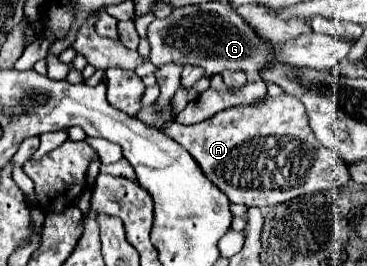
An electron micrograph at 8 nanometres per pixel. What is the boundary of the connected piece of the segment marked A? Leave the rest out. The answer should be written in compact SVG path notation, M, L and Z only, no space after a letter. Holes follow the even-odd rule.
M287 93L269 97L265 105L227 109L197 125L173 123L165 129L165 135L193 153L195 161L203 167L203 173L223 193L231 193L231 201L239 201L247 207L279 205L299 195L341 187L351 179L343 157L337 151L325 149L315 139L303 103ZM285 165L289 165L287 177L283 175Z

